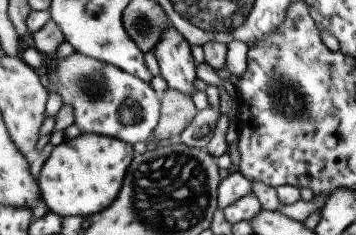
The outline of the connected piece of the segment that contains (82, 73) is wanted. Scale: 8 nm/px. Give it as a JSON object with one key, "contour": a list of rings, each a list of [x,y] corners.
{"contour":[[[75,52],[57,62],[49,76],[48,91],[62,98],[63,106],[72,106],[74,125],[81,134],[98,134],[130,142],[147,143],[156,129],[161,110],[160,95],[149,82],[129,74],[113,64],[98,61]]]}

